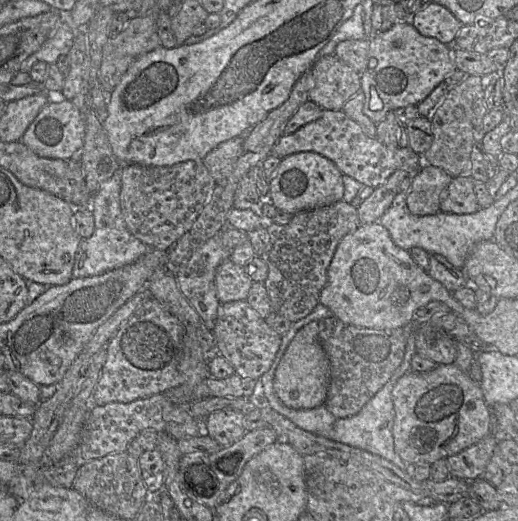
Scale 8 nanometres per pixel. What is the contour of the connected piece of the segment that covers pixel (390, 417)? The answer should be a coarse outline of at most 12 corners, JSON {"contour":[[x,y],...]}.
{"contour":[[416,333],[390,380],[327,438],[405,469],[396,453],[392,391],[418,354]]}

